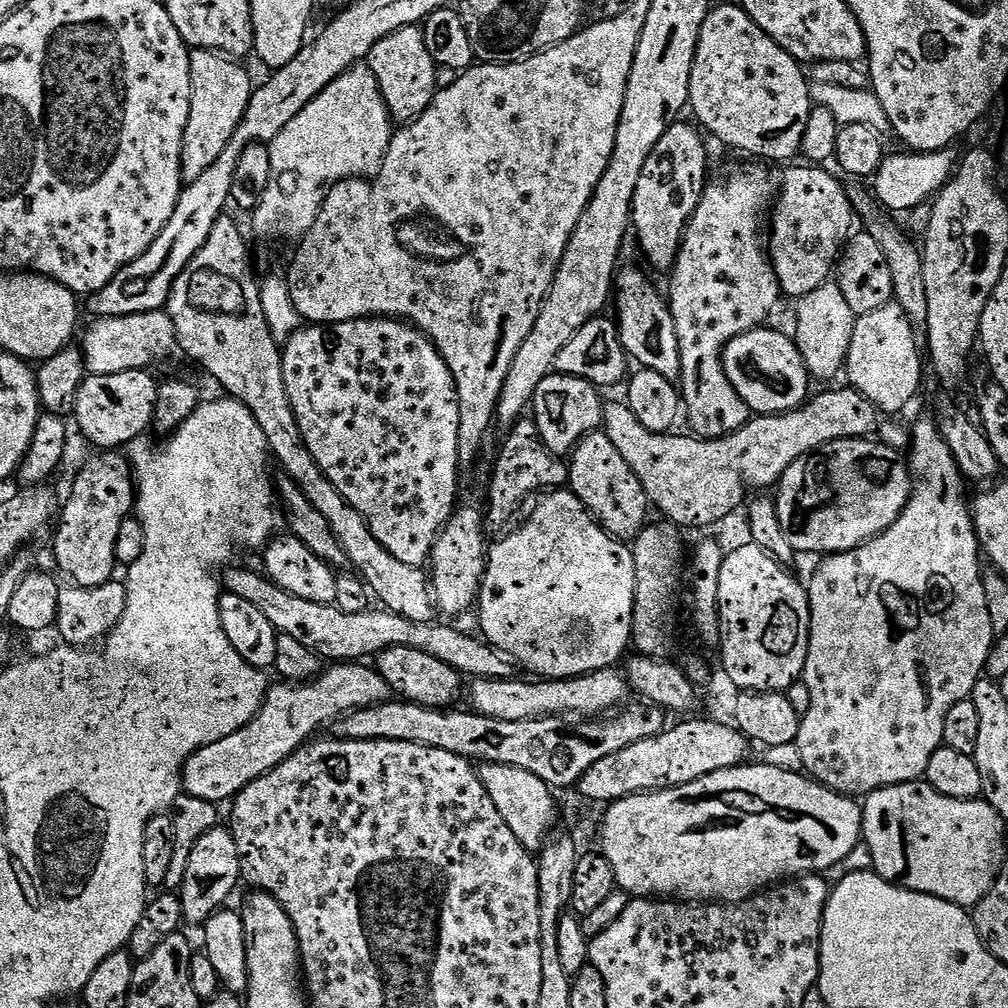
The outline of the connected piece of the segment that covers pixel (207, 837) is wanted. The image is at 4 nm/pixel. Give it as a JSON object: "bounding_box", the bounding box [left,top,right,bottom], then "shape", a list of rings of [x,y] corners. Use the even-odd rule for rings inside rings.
{"bounding_box":[178,826,241,926],"shape":[[[223,826],[211,828],[206,834],[202,834],[202,838],[198,838],[198,842],[194,842],[194,850],[190,850],[190,862],[186,862],[186,878],[178,889],[185,921],[189,925],[203,926],[215,912],[227,905],[224,903],[241,884],[238,846],[234,846],[231,831]]]}

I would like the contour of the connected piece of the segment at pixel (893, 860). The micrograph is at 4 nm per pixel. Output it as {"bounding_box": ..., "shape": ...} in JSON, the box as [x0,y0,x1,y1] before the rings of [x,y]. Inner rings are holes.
{"bounding_box":[863,779,1006,910],"shape":[[[923,779],[879,788],[863,797],[863,843],[872,852],[872,868],[888,884],[937,896],[971,910],[996,885],[1004,856],[1006,821],[987,800],[959,800],[938,794]]]}

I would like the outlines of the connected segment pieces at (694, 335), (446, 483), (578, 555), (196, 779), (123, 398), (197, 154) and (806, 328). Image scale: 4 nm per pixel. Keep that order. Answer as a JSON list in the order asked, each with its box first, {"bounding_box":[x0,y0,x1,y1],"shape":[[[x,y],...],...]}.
[{"bounding_box":[666,162,782,440],"shape":[[[748,162],[748,163],[752,163],[752,164],[740,164],[737,166],[737,168],[730,169],[729,172],[725,174],[725,176],[720,176],[717,178],[717,180],[715,177],[715,179],[713,179],[711,183],[709,183],[707,187],[705,187],[704,193],[702,194],[702,198],[700,199],[700,201],[698,202],[698,206],[694,210],[694,214],[688,220],[688,225],[686,226],[686,230],[684,231],[684,237],[682,238],[682,242],[680,243],[680,249],[678,250],[678,258],[676,259],[676,264],[672,267],[672,270],[670,273],[670,279],[672,279],[672,289],[670,289],[669,292],[666,292],[666,300],[671,307],[672,316],[674,320],[674,326],[677,327],[677,340],[680,343],[680,348],[681,348],[681,376],[678,381],[678,391],[682,397],[682,408],[683,408],[683,411],[686,413],[686,420],[688,416],[689,426],[692,427],[689,429],[691,429],[691,431],[695,433],[695,435],[705,440],[718,440],[722,436],[730,436],[732,435],[732,433],[738,431],[739,428],[743,428],[744,425],[748,423],[750,419],[750,410],[746,406],[746,402],[742,402],[742,398],[738,394],[738,390],[734,390],[734,386],[730,386],[730,378],[726,378],[726,370],[724,369],[724,362],[722,359],[724,355],[724,345],[730,343],[734,338],[738,338],[742,334],[746,334],[754,326],[753,321],[743,320],[743,318],[740,316],[757,316],[757,318],[760,319],[757,321],[760,321],[760,322],[767,321],[764,319],[766,319],[767,316],[770,315],[771,312],[775,310],[776,303],[778,303],[779,300],[782,300],[782,293],[780,291],[778,278],[775,276],[774,269],[772,269],[772,261],[767,251],[765,251],[765,249],[762,247],[762,236],[760,240],[760,216],[767,217],[769,215],[770,209],[773,207],[773,204],[774,204],[774,197],[777,195],[777,192],[778,192],[778,184],[775,179],[772,181],[772,176],[770,173],[767,172],[766,169],[764,169],[767,167],[765,167],[763,163],[760,163],[760,162]]]},{"bounding_box":[282,318,462,568],"shape":[[[369,318],[366,320],[351,320],[341,324],[329,324],[327,326],[301,326],[297,328],[289,340],[282,344],[282,378],[286,382],[286,394],[290,398],[290,406],[294,410],[294,418],[300,427],[302,438],[306,442],[306,450],[314,456],[314,462],[338,486],[338,494],[346,498],[346,502],[370,526],[374,538],[382,542],[398,562],[406,562],[406,566],[424,568],[432,559],[432,551],[436,540],[440,536],[440,530],[452,519],[454,509],[457,507],[456,487],[460,484],[460,471],[462,465],[458,458],[458,422],[460,421],[460,403],[458,402],[458,390],[454,382],[454,374],[450,374],[450,366],[442,358],[442,354],[432,341],[402,320],[391,318]]]},{"bounding_box":[478,490,635,680],"shape":[[[553,490],[541,500],[544,501],[529,514],[528,521],[524,525],[521,523],[515,530],[499,537],[493,543],[496,545],[493,548],[491,545],[487,549],[484,576],[480,579],[480,594],[478,597],[480,628],[484,631],[482,633],[483,639],[503,653],[505,657],[511,658],[513,661],[516,659],[522,667],[537,672],[537,674],[532,674],[546,680],[570,680],[574,676],[584,676],[588,672],[597,672],[603,668],[619,665],[629,651],[627,648],[630,648],[633,643],[635,566],[632,548],[625,541],[614,539],[605,528],[601,528],[595,516],[585,508],[584,503],[571,490]]]},{"bounding_box":[182,662,389,806],"shape":[[[336,662],[311,682],[276,682],[264,695],[260,712],[246,726],[210,746],[202,746],[182,769],[182,788],[194,798],[220,806],[231,801],[250,782],[274,770],[317,735],[320,724],[331,725],[348,712],[383,704],[389,699],[386,681],[364,662]]]},{"bounding_box":[74,370,158,450],"shape":[[[126,370],[122,374],[85,375],[78,390],[74,421],[80,432],[100,450],[120,450],[152,428],[158,380],[148,370]]]},{"bounding_box":[180,51,254,181],"shape":[[[193,51],[190,55],[190,118],[184,131],[180,170],[185,181],[199,178],[226,150],[242,114],[252,97],[254,80],[248,77],[243,63],[218,52]]]},{"bounding_box":[796,282,858,380],"shape":[[[829,282],[813,290],[805,297],[797,299],[796,348],[802,354],[804,365],[808,367],[809,377],[816,380],[832,380],[845,371],[848,362],[850,342],[854,338],[854,326],[858,313],[850,308],[843,291],[836,282]]]}]

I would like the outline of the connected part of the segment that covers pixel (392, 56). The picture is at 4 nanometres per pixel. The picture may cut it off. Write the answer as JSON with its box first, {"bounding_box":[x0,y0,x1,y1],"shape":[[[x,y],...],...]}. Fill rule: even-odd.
{"bounding_box":[367,27,437,126],"shape":[[[419,27],[394,30],[394,34],[386,34],[374,50],[370,50],[367,58],[368,69],[380,84],[380,93],[384,105],[388,107],[388,115],[397,125],[403,126],[416,120],[430,106],[437,94],[437,65],[430,58],[430,50],[426,50],[424,33]]]}

